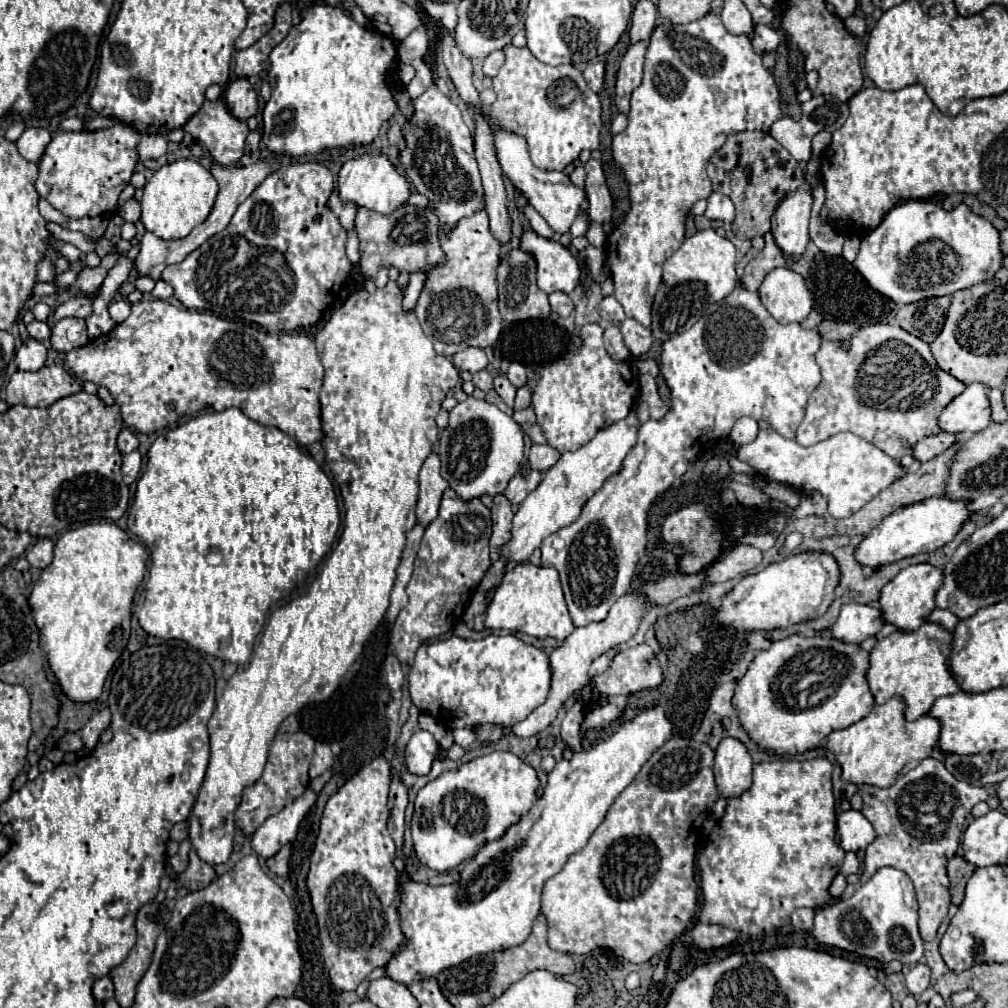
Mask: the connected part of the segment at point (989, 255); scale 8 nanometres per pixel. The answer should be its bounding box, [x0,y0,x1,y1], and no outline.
[853,200,1001,306]

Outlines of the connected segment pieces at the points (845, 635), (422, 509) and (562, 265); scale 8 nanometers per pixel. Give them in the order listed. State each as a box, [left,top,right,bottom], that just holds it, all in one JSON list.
[[831,604,883,644],[417,452,449,526],[521,232,583,292]]

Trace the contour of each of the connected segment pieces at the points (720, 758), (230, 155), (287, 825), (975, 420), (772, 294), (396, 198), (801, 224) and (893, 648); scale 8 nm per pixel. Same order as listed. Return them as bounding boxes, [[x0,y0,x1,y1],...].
[[715,738,753,798],[183,100,249,166],[251,788,317,858],[937,384,991,432],[759,268,813,324],[339,154,411,214],[771,190,811,262],[865,622,959,722]]

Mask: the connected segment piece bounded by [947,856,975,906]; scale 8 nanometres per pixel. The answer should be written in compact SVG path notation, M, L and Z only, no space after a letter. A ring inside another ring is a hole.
M955 856L949 860L947 864L947 872L949 872L949 880L951 880L951 902L953 904L961 904L963 896L965 896L965 884L969 880L969 874L973 874L975 866L969 866L969 862L965 862L961 856Z

